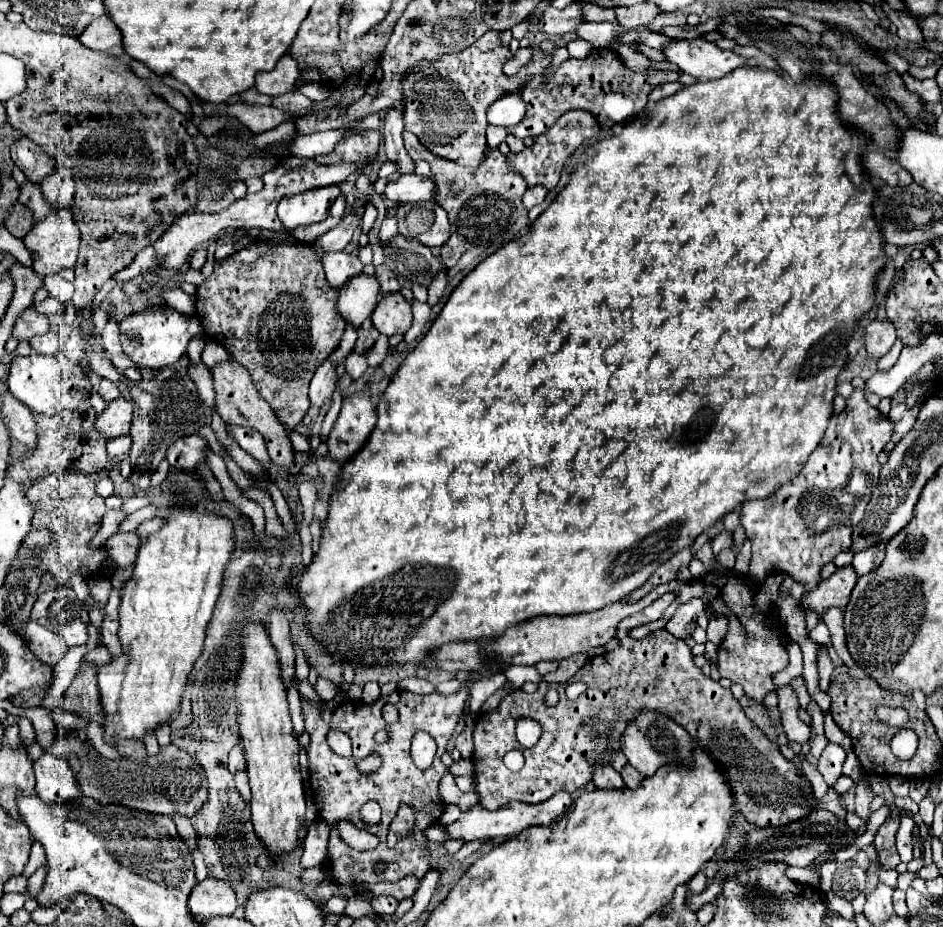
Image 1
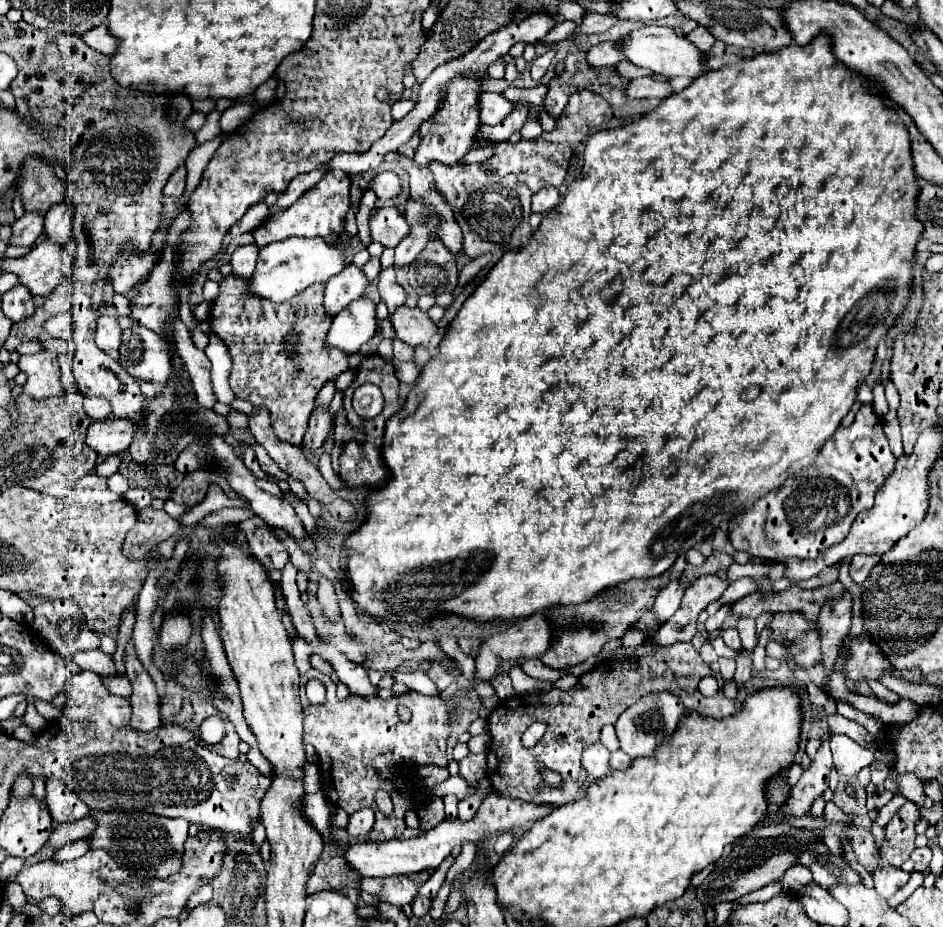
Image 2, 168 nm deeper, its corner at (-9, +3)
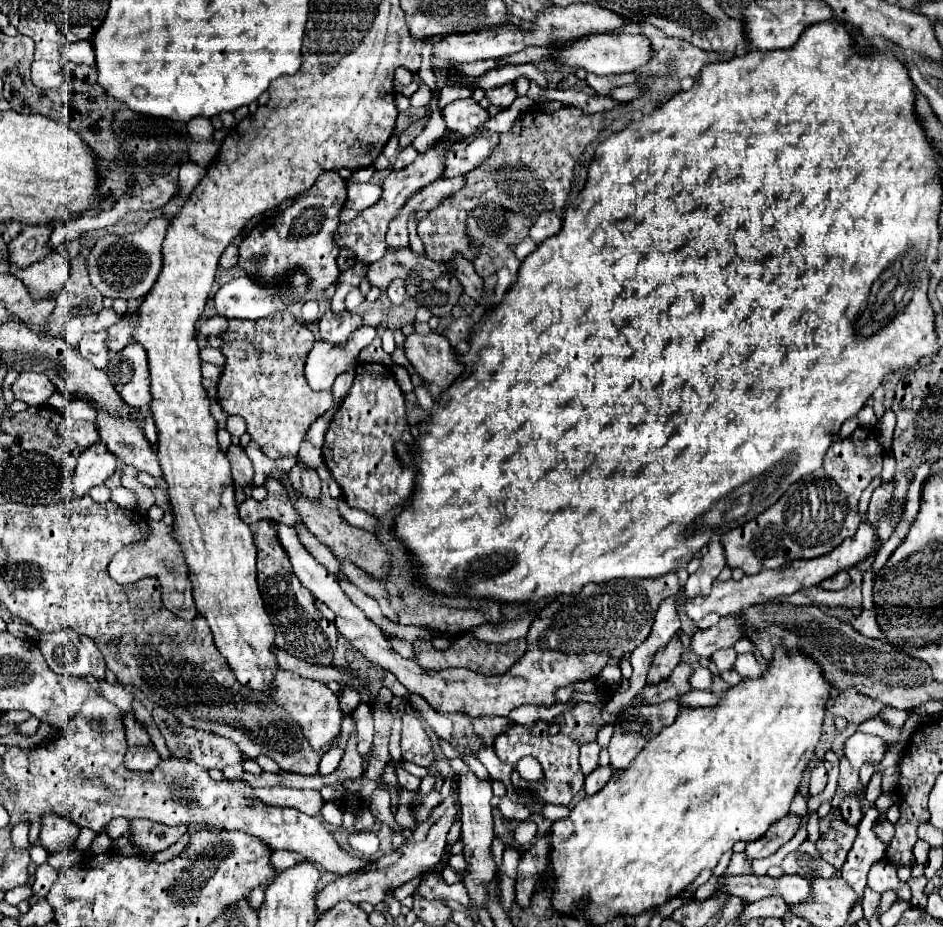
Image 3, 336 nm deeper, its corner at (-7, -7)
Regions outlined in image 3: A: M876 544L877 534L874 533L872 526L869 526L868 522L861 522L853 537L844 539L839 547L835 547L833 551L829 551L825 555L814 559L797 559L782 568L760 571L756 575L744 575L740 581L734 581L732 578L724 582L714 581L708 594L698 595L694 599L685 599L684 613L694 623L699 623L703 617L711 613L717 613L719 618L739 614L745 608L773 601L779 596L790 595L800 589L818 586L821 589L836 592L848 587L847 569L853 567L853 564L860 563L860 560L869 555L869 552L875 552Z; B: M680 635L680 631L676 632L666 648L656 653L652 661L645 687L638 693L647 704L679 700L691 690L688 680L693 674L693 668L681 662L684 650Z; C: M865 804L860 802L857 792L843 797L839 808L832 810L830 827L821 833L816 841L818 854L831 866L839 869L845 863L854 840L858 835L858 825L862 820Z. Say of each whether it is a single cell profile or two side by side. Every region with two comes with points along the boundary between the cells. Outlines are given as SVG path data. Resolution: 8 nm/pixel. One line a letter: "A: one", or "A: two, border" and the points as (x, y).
A: two, border (846, 570), (840, 570), (823, 578), (817, 585)
B: two, border (681, 662), (671, 671), (668, 678), (645, 686)
C: two, border (839, 808), (840, 816), (849, 825), (856, 828)

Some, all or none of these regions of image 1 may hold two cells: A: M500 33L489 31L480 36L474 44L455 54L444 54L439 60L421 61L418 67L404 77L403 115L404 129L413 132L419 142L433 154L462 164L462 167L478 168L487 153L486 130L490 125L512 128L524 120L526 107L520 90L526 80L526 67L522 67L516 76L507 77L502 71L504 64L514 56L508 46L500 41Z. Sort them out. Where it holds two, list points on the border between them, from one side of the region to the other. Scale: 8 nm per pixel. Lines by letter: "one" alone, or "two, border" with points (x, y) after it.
A: two, border (519, 93), (504, 94), (488, 106), (485, 115), (490, 124)

